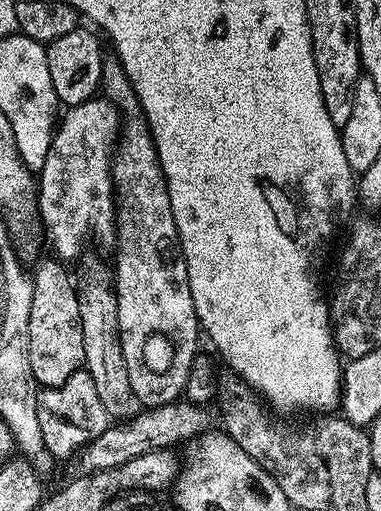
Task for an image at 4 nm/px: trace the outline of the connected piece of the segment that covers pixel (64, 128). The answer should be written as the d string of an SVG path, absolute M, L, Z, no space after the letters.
M93 98L82 102L81 104L71 105L67 109L68 112L63 113L62 119L59 121L58 127L53 131L52 141L50 142L50 150L46 154L46 162L38 169L38 207L40 210L40 224L42 225L43 231L46 233L46 240L52 243L52 248L57 257L61 261L69 262L76 256L76 228L80 232L84 232L88 227L92 227L92 232L101 240L102 243L111 245L114 240L114 233L117 229L116 222L116 198L114 195L114 189L112 187L112 157L114 152L114 145L119 137L120 129L122 127L122 113L116 105L109 102L107 98Z

